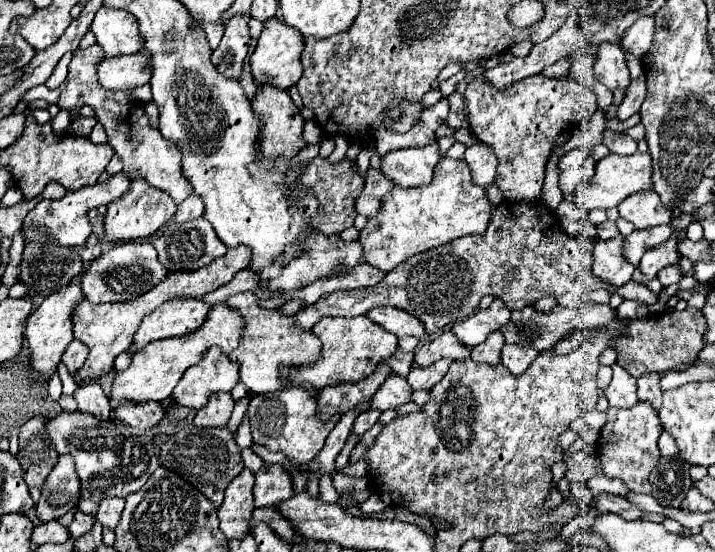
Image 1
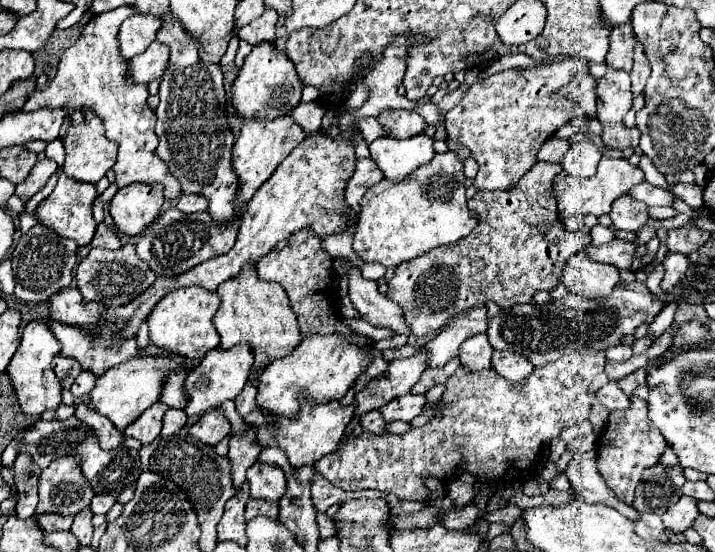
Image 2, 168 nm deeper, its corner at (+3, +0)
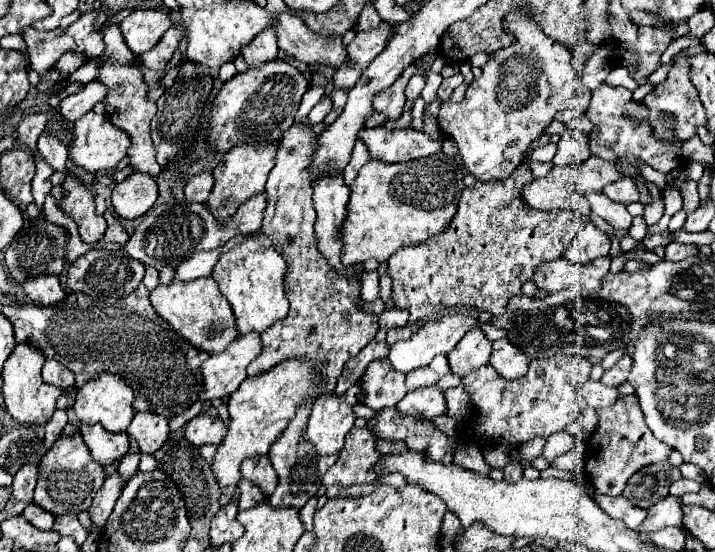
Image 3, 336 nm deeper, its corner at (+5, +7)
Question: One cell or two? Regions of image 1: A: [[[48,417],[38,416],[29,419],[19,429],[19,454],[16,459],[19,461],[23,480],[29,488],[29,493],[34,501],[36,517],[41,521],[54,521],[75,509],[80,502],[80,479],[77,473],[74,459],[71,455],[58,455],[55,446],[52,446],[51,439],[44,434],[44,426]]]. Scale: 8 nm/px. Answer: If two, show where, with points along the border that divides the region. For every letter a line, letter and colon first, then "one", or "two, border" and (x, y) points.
A: two, border (59, 456), (44, 479), (40, 496), (35, 505)

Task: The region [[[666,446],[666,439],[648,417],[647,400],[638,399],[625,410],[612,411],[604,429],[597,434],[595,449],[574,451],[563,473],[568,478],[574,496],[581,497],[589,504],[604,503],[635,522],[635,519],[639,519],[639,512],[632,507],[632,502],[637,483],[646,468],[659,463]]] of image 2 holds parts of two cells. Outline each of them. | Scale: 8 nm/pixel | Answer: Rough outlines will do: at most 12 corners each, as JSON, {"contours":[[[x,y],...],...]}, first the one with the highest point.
{"contours":[[[647,400],[609,414],[597,434],[597,467],[632,504],[643,471],[666,439]],[[597,450],[574,451],[563,473],[574,496],[604,503],[632,522],[632,504],[617,499],[597,467]]]}

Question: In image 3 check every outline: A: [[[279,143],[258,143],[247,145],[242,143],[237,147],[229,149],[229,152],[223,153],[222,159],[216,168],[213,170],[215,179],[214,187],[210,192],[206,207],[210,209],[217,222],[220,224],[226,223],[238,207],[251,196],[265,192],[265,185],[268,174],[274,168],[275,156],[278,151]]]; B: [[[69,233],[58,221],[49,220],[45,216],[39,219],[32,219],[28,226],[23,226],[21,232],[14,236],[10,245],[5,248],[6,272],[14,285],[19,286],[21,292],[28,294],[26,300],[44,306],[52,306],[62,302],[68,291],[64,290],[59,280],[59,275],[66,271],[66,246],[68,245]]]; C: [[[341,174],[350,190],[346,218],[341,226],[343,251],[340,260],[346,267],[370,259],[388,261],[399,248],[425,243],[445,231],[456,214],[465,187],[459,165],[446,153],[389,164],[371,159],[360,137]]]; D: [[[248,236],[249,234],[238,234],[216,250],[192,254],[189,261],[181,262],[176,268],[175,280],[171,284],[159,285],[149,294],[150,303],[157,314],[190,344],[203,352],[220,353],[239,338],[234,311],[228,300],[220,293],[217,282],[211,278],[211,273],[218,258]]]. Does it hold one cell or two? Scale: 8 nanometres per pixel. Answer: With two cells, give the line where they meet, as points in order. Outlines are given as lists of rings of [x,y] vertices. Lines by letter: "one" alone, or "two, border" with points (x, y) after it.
A: one
B: two, border (58, 275), (43, 274), (30, 277), (19, 287)
C: two, border (371, 159), (357, 172), (349, 186)
D: two, border (210, 277), (201, 276), (188, 281), (175, 279)

